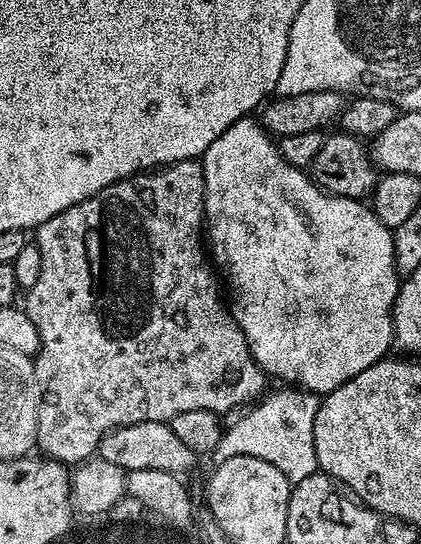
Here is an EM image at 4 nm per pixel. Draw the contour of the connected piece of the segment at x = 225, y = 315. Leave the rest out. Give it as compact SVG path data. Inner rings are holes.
M196 159L184 160L178 164L162 167L160 170L149 170L144 174L128 176L125 180L99 190L99 194L55 214L55 218L47 218L47 222L43 222L35 229L35 236L37 236L35 243L39 254L43 254L43 271L39 273L35 286L27 290L26 296L29 297L23 300L23 307L31 322L35 322L35 330L39 330L41 348L33 360L35 378L41 391L41 401L37 411L36 447L48 459L58 460L66 466L84 464L98 451L102 438L112 428L131 426L135 422L156 420L168 422L175 418L175 414L183 414L183 410L211 410L218 414L226 414L225 412L231 411L232 408L240 409L242 406L252 405L266 391L266 374L255 362L247 346L247 338L243 330L239 330L226 301L225 304L221 301L221 292L217 289L218 277L203 247L204 222L203 170L200 159Z

